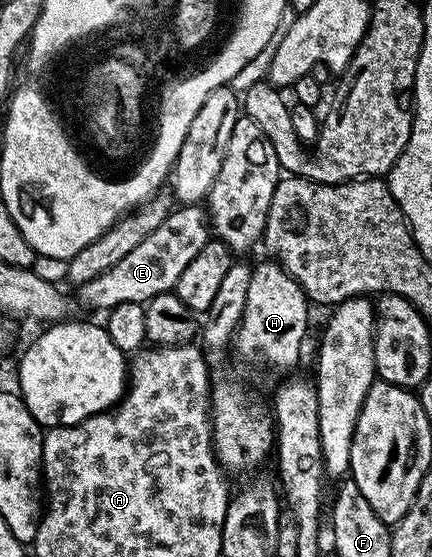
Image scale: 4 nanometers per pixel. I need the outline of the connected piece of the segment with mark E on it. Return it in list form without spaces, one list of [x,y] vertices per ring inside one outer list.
[[[183,204],[175,207],[168,218],[136,250],[130,251],[121,262],[116,262],[112,270],[104,270],[100,278],[92,278],[92,282],[77,285],[76,300],[86,308],[115,308],[120,302],[140,302],[156,298],[156,294],[164,294],[177,289],[180,274],[184,274],[188,262],[204,250],[204,246],[212,239],[210,217],[202,204]]]

